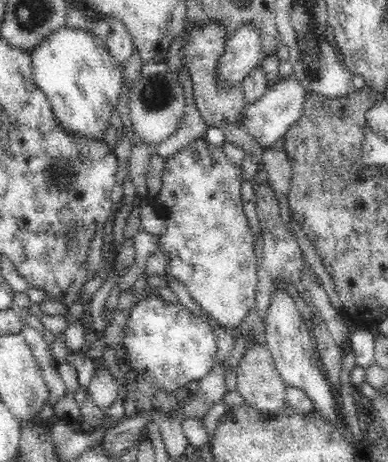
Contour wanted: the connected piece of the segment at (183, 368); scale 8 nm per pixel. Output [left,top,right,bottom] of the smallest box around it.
[122,296,217,395]

